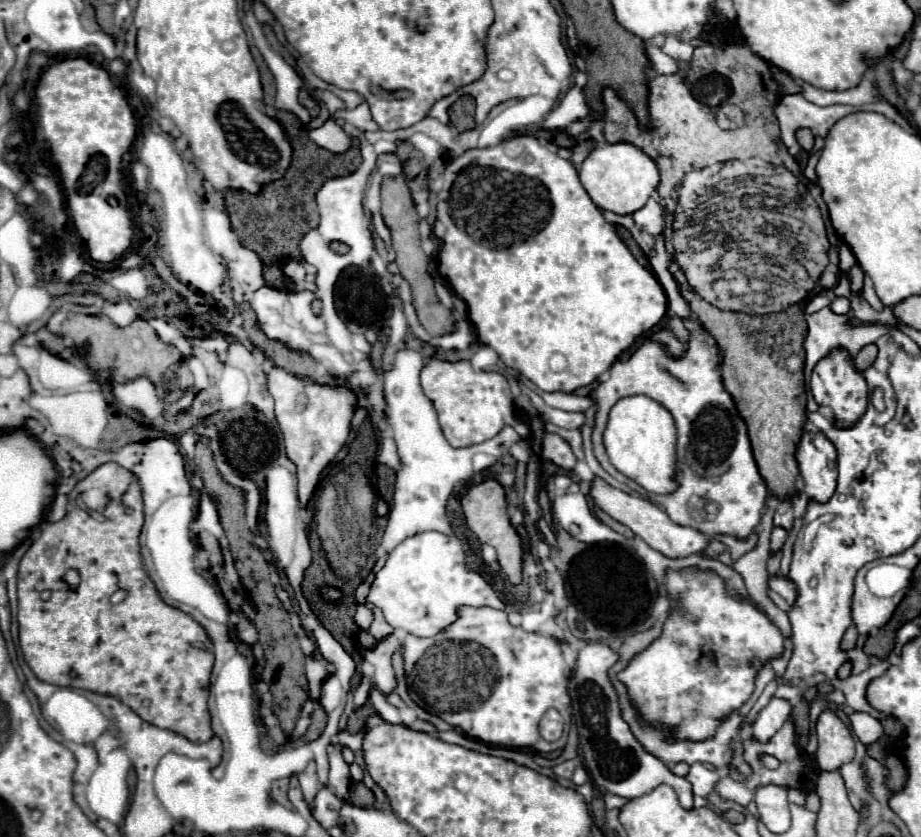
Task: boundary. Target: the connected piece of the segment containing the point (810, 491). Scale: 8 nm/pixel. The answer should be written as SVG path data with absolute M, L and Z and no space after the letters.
M805 431L797 445L797 463L803 477L803 491L809 499L825 503L837 485L835 447L821 431Z

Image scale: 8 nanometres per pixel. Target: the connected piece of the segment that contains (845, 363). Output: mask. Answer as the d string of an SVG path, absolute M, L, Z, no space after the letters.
M829 355L829 359L821 359L821 363L817 363L811 375L811 393L817 405L833 409L835 427L839 429L853 427L869 405L869 389L865 377L855 369L853 359L845 359L845 355Z

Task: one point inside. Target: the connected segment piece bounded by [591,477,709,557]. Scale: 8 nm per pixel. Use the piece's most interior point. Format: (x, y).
(646, 520)

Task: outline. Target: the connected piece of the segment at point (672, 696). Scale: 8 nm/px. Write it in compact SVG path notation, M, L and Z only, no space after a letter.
M687 567L687 569L667 569L665 571L665 585L661 587L667 595L667 599L673 603L671 611L669 611L669 617L667 621L663 623L663 631L661 631L661 637L657 637L651 645L647 645L641 653L637 653L629 665L617 673L617 679L627 687L627 695L629 695L629 701L631 701L631 707L635 707L637 711L637 717L651 729L667 729L671 733L673 739L677 741L705 741L705 739L711 739L715 735L715 729L731 715L735 713L737 709L741 709L745 705L745 701L751 697L751 693L755 691L755 677L757 677L757 671L771 659L775 657L781 657L783 653L783 633L771 623L771 619L757 609L755 603L751 601L741 601L741 599L735 599L727 593L727 587L725 587L725 581L717 575L717 573L711 573L711 571L701 571L697 567Z

